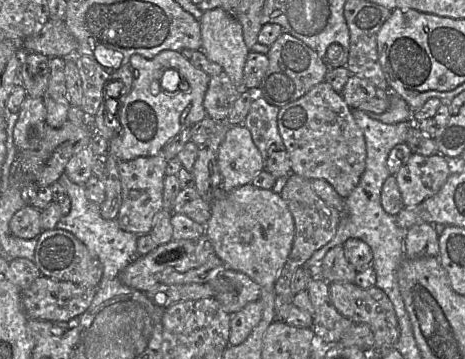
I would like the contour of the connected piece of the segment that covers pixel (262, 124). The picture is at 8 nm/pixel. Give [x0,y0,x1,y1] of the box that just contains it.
[243,96,285,160]

